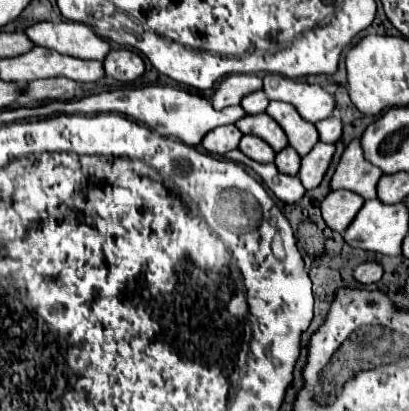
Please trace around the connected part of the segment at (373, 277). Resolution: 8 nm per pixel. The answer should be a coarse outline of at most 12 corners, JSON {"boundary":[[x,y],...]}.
{"boundary":[[362,263],[354,269],[354,279],[372,285],[384,275],[380,263]]}

